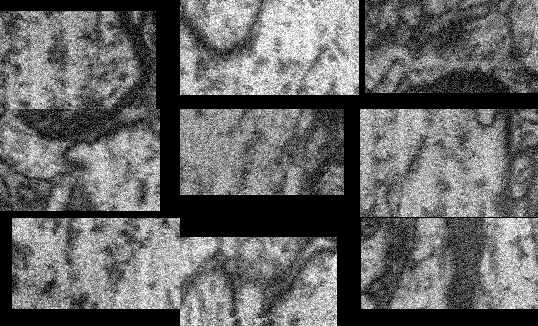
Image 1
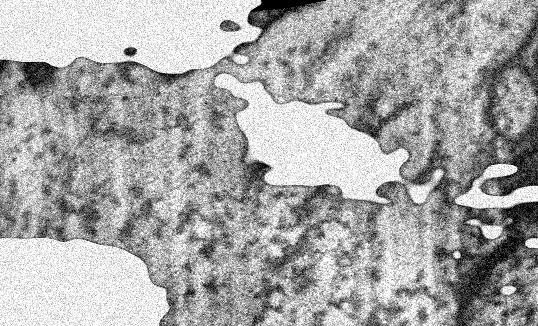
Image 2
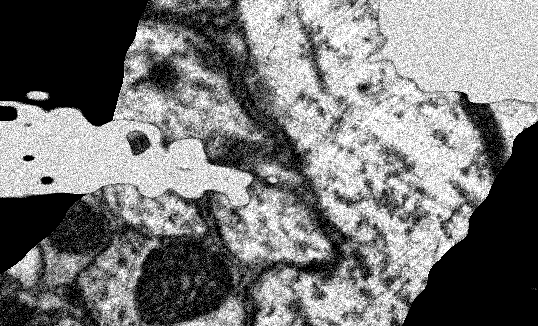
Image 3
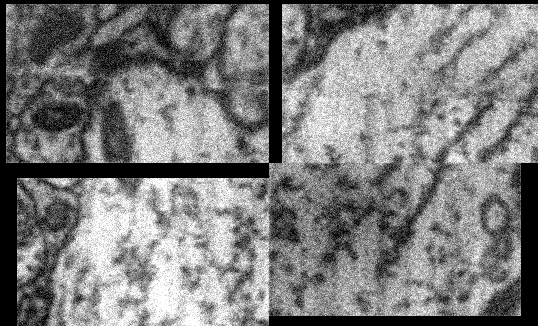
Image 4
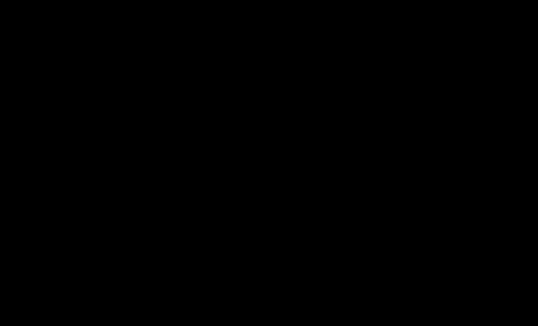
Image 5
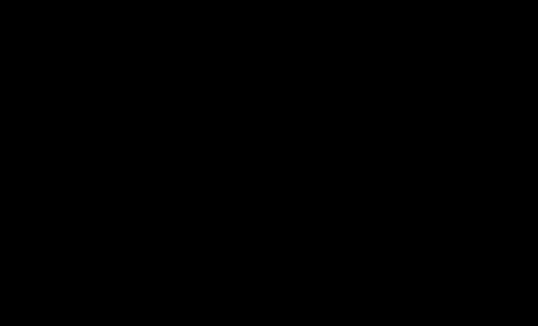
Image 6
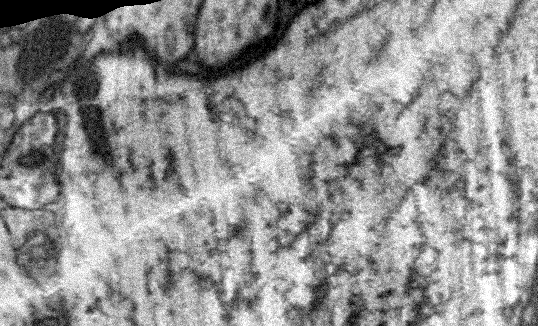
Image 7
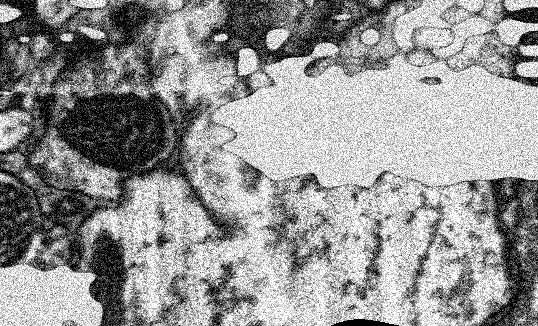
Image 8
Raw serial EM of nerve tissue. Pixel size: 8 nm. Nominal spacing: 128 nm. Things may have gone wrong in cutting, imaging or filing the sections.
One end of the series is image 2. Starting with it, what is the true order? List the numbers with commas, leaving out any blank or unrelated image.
2, 7, 4, 1, 8, 3

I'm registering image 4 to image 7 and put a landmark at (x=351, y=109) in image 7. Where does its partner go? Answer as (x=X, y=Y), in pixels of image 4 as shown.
(x=358, y=139)

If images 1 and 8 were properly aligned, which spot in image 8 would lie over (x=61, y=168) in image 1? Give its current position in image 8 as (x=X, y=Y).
(x=85, y=185)

